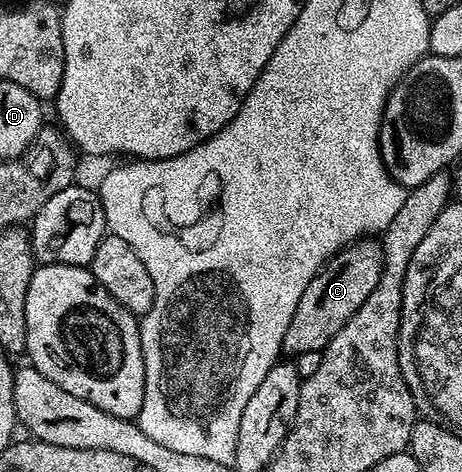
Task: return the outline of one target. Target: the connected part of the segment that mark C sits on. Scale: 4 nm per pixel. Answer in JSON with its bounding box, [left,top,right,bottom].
[282,239,382,355]

